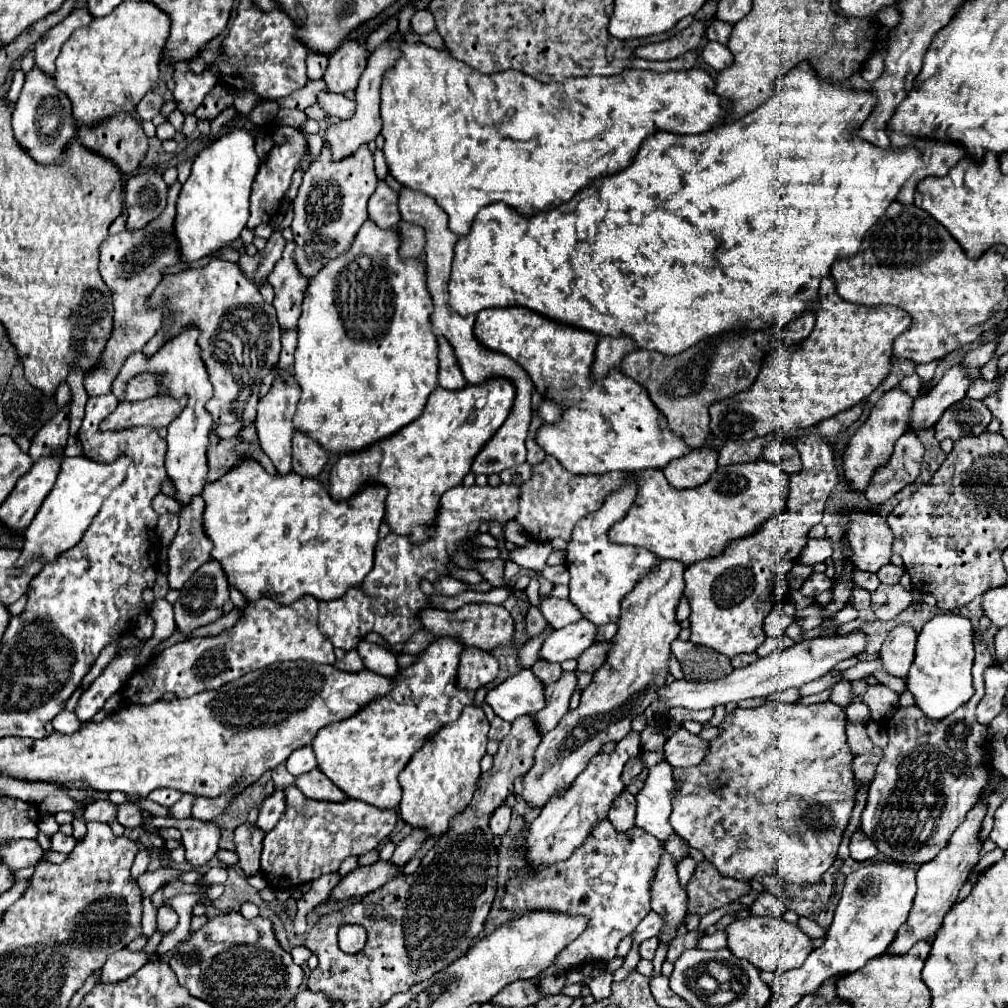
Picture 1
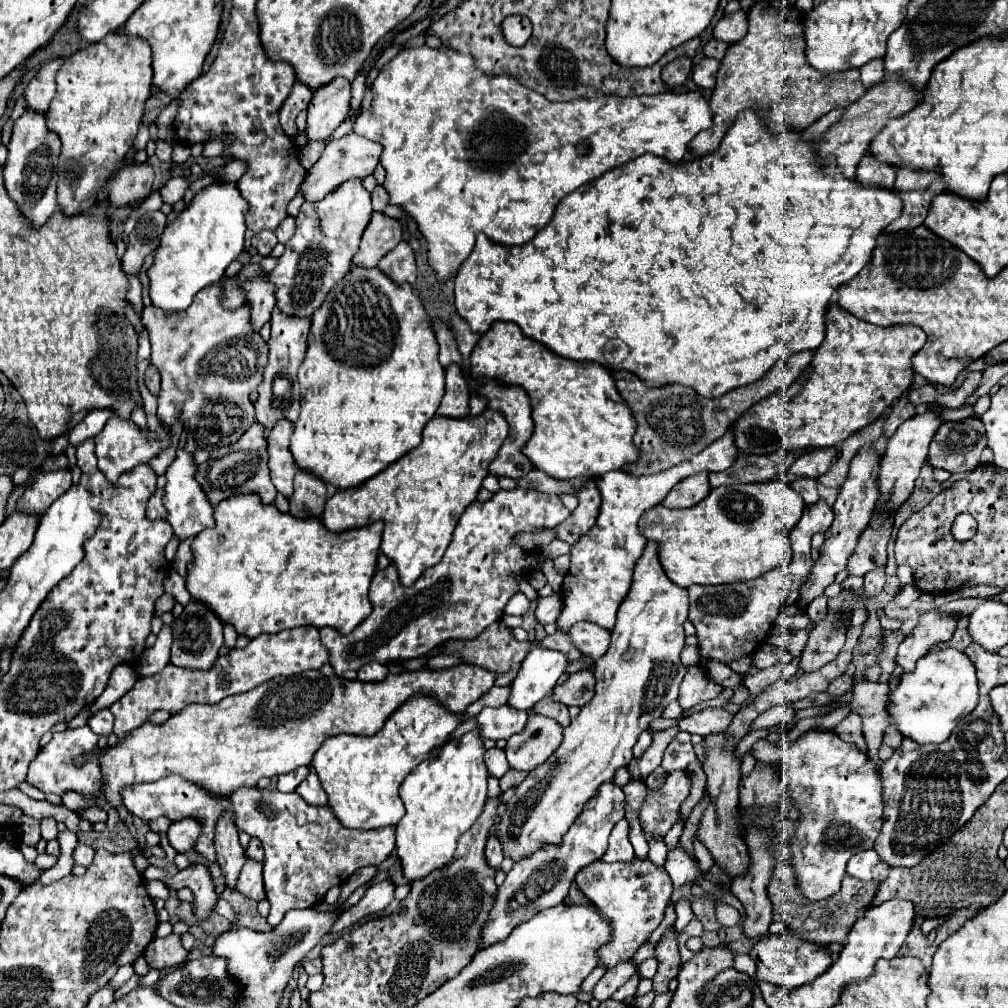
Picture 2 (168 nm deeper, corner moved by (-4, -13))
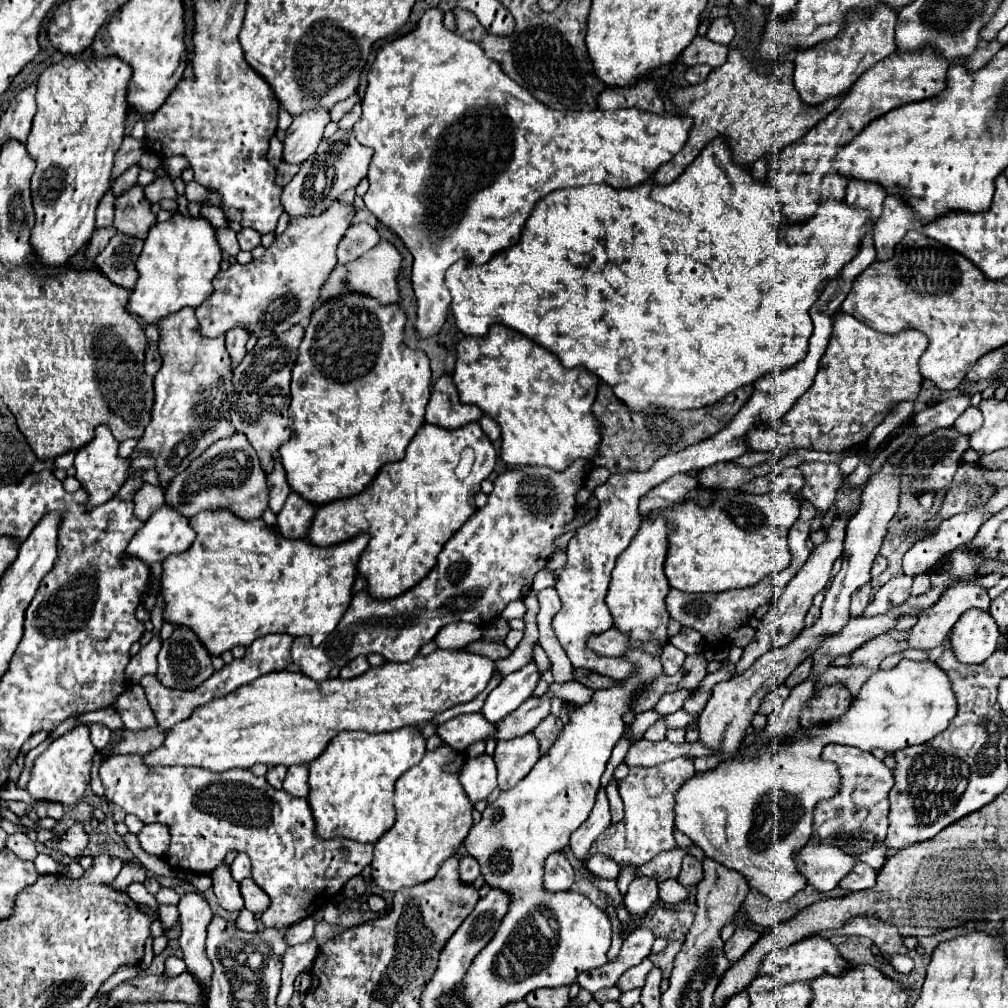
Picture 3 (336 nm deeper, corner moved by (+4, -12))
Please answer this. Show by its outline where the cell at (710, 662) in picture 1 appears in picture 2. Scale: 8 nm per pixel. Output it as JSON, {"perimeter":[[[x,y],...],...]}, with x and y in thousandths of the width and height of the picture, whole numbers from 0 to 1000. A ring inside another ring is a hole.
{"perimeter":[[[688,660],[687,664],[683,664],[683,668],[679,672],[679,678],[675,680],[673,697],[675,697],[677,703],[685,703],[685,701],[688,701],[694,695],[702,695],[702,693],[712,691],[714,686],[716,686],[714,680],[706,678],[698,670],[698,664],[696,662]]]}

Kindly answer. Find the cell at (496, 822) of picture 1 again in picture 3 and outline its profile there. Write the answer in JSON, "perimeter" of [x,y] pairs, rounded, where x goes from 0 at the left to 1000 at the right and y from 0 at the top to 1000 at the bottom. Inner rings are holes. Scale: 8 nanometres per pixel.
{"perimeter":[[[462,847],[456,853],[456,873],[458,875],[470,875],[474,869],[476,869],[476,857],[472,855],[472,851]]]}

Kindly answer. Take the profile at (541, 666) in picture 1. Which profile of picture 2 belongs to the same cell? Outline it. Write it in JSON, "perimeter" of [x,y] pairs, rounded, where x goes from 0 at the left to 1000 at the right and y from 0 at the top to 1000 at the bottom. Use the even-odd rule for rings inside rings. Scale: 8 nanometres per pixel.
{"perimeter":[[[540,691],[536,697],[532,697],[532,701],[528,703],[530,707],[536,707],[536,709],[542,709],[550,715],[556,717],[556,721],[563,721],[565,717],[565,709],[563,709],[563,701],[560,701],[558,697],[552,697],[548,695],[548,691]]]}

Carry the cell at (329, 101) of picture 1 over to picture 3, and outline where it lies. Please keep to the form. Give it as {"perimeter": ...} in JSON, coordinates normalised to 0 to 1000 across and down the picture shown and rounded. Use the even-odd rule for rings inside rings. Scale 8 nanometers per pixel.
{"perimeter":[[[427,8],[419,18],[417,24],[411,32],[393,38],[389,42],[385,42],[373,56],[369,67],[365,69],[365,87],[361,91],[359,97],[359,119],[355,119],[349,127],[351,135],[361,143],[361,145],[369,145],[371,147],[371,155],[369,155],[369,163],[365,169],[365,179],[367,179],[367,188],[361,192],[361,202],[363,206],[381,222],[385,224],[389,230],[393,230],[399,240],[403,242],[403,246],[407,248],[407,252],[411,254],[411,264],[409,264],[409,284],[415,296],[415,317],[413,317],[413,325],[417,329],[417,333],[431,333],[437,329],[442,312],[444,312],[444,304],[446,304],[446,290],[440,284],[440,272],[442,268],[454,260],[456,256],[468,256],[468,262],[476,264],[480,260],[484,260],[492,250],[506,246],[508,242],[512,242],[516,238],[520,220],[526,216],[530,202],[540,196],[542,192],[546,192],[548,188],[554,187],[563,187],[563,185],[579,185],[579,183],[595,183],[601,182],[605,185],[631,185],[639,179],[645,179],[647,173],[661,163],[669,153],[675,151],[675,147],[679,145],[681,137],[683,137],[683,129],[687,127],[687,117],[683,115],[675,115],[675,113],[647,113],[635,107],[617,107],[617,109],[548,109],[544,105],[540,105],[538,101],[532,101],[532,97],[528,97],[528,93],[524,93],[524,89],[520,89],[518,85],[514,85],[510,79],[506,79],[494,65],[494,62],[486,60],[480,56],[478,48],[472,42],[460,40],[450,32],[444,32],[438,26],[438,10],[437,8]]]}

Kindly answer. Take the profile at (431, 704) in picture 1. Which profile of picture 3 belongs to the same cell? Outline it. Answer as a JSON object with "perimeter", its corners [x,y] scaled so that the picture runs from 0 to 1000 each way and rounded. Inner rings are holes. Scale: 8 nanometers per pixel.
{"perimeter":[[[413,720],[389,726],[337,726],[325,742],[306,758],[308,788],[306,798],[313,813],[317,831],[343,829],[353,835],[373,835],[389,821],[391,776],[413,760],[423,746],[423,732]]]}

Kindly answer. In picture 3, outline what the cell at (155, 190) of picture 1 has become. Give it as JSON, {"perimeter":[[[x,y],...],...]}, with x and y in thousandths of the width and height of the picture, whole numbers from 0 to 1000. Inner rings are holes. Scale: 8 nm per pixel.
{"perimeter":[[[115,232],[109,242],[97,252],[95,264],[117,284],[131,288],[135,284],[135,256],[141,250],[143,238],[127,232]]]}

